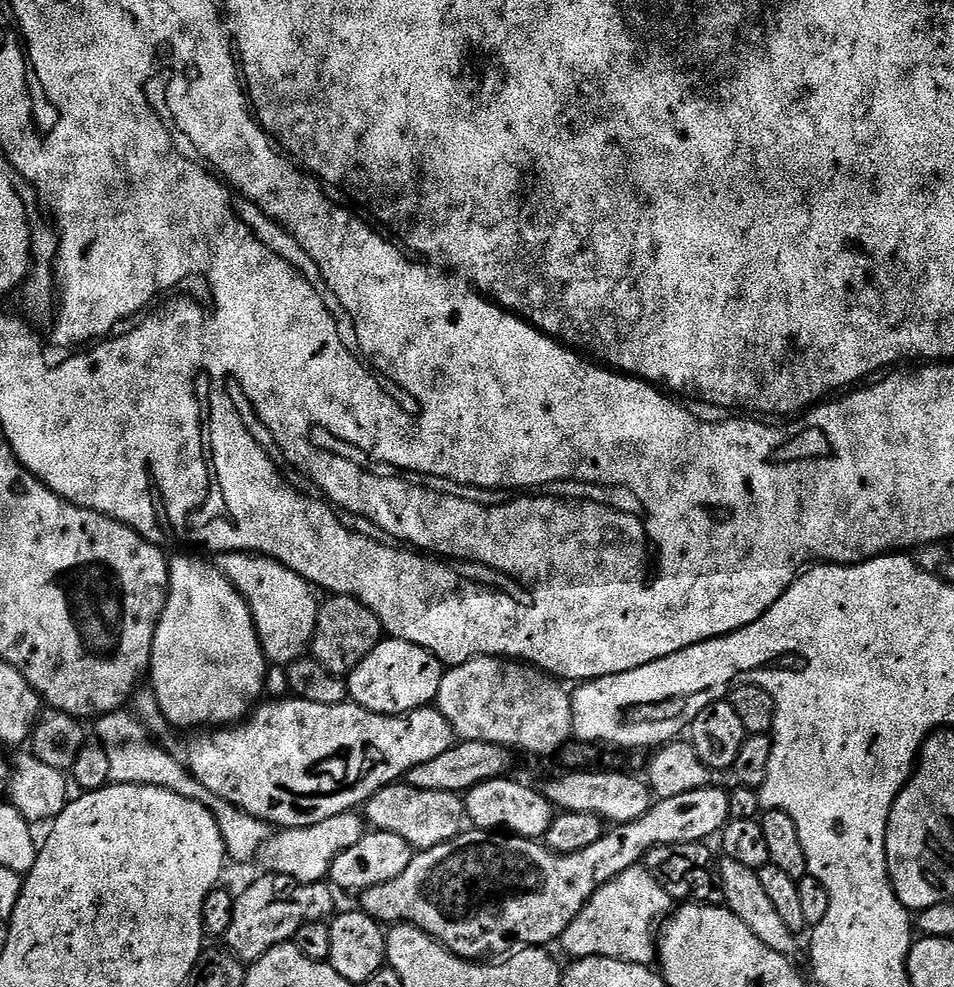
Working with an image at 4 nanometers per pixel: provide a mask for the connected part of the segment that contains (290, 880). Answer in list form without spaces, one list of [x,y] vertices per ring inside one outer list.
[[[260,874],[244,893],[236,896],[234,918],[226,937],[227,951],[240,960],[251,962],[262,958],[262,954],[274,946],[295,941],[298,930],[302,930],[306,922],[327,921],[337,911],[335,895],[337,893],[324,882],[303,884],[293,876]]]

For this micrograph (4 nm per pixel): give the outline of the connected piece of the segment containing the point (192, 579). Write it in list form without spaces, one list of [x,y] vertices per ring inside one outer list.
[[[192,556],[171,557],[168,583],[168,601],[154,634],[150,669],[150,691],[156,695],[160,712],[169,725],[192,728],[188,730],[231,726],[243,721],[265,695],[264,679],[269,666],[250,606],[244,601],[244,595],[218,571],[215,563],[208,561],[207,564]]]

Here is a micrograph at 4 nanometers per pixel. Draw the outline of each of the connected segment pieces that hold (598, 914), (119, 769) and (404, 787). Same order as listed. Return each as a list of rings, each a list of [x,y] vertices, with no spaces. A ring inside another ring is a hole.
[[[636,865],[603,884],[588,900],[578,918],[564,931],[562,945],[572,958],[601,956],[652,966],[658,960],[658,929],[673,911],[674,901],[643,865]]]
[[[128,710],[119,712],[107,712],[105,716],[95,721],[95,739],[103,744],[110,754],[110,781],[117,784],[145,784],[146,786],[158,786],[170,790],[174,794],[182,794],[182,798],[190,798],[210,810],[222,830],[224,839],[224,851],[232,856],[240,864],[248,864],[259,857],[262,846],[270,835],[270,826],[264,820],[254,818],[254,814],[246,814],[246,810],[236,808],[230,802],[215,796],[188,773],[179,759],[176,760],[155,740],[153,733],[149,731],[139,716]]]
[[[407,782],[388,784],[382,790],[372,795],[367,804],[363,805],[363,815],[367,823],[377,832],[389,832],[406,838],[406,842],[412,844],[413,849],[423,850],[433,848],[442,842],[450,842],[455,836],[459,836],[466,828],[466,813],[464,801],[457,793],[439,792],[438,790],[418,790]]]

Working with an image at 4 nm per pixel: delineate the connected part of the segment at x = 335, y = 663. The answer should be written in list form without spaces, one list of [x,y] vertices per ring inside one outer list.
[[[332,594],[327,599],[325,604],[323,601],[319,605],[316,614],[316,629],[312,635],[310,654],[318,662],[322,662],[322,666],[326,666],[330,674],[347,677],[349,672],[356,669],[358,662],[362,662],[362,658],[366,658],[366,654],[370,654],[370,650],[374,650],[374,646],[380,643],[380,620],[353,596]]]

